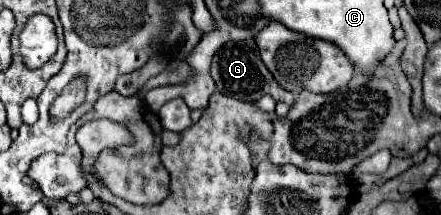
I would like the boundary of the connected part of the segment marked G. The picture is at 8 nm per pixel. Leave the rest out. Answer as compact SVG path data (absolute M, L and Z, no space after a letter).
M226 42L212 58L212 68L210 74L216 82L218 92L222 92L224 96L232 96L236 100L244 100L244 102L256 102L262 96L272 96L276 102L284 102L288 106L294 104L294 96L292 92L284 90L274 76L270 74L270 70L264 66L264 62L260 60L260 54L256 48L250 48L246 42Z

